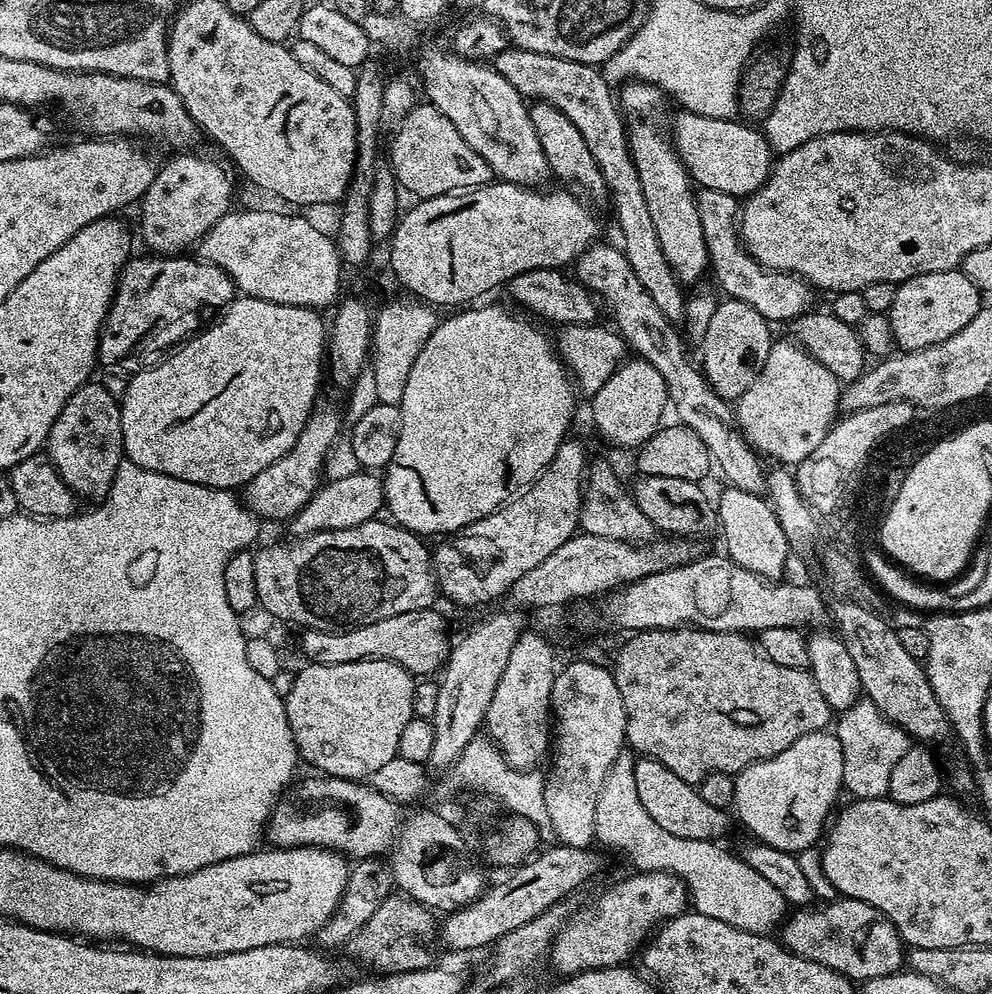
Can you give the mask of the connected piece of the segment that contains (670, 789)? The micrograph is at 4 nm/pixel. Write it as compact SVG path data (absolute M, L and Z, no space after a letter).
M647 758L637 759L634 766L634 783L642 806L646 806L646 814L650 814L650 818L654 818L654 822L658 822L662 830L674 834L674 838L723 841L723 836L728 832L729 813L723 808L710 806L710 802L702 798L699 787L678 778L674 770L666 770L662 762Z

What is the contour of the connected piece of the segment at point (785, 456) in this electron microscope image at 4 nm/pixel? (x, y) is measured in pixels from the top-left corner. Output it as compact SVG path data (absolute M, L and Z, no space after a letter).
M795 342L789 344L773 343L770 354L754 382L735 401L736 426L742 430L744 441L761 457L773 456L775 463L780 466L795 466L801 464L814 449L826 438L834 421L840 412L840 393L842 382L822 362L818 362Z

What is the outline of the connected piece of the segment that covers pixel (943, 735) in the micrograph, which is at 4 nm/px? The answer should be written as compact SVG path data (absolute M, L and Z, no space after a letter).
M840 598L836 605L831 605L830 616L834 624L836 620L835 631L843 640L846 650L850 650L850 658L854 658L854 666L858 666L858 678L863 695L874 702L874 706L886 719L908 733L913 741L932 742L928 740L946 739L950 736L948 716L942 710L938 698L934 698L934 690L930 686L927 671L922 667L921 661L910 658L910 654L906 654L902 642L898 642L898 634L893 625L888 625L874 609L863 608L852 600L855 599Z

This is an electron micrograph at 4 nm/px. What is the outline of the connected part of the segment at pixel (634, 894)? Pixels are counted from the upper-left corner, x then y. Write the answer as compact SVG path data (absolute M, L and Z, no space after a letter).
M636 872L612 884L589 908L569 915L556 931L550 962L562 972L576 975L594 969L621 967L643 949L657 927L680 916L689 907L688 887L672 872Z

